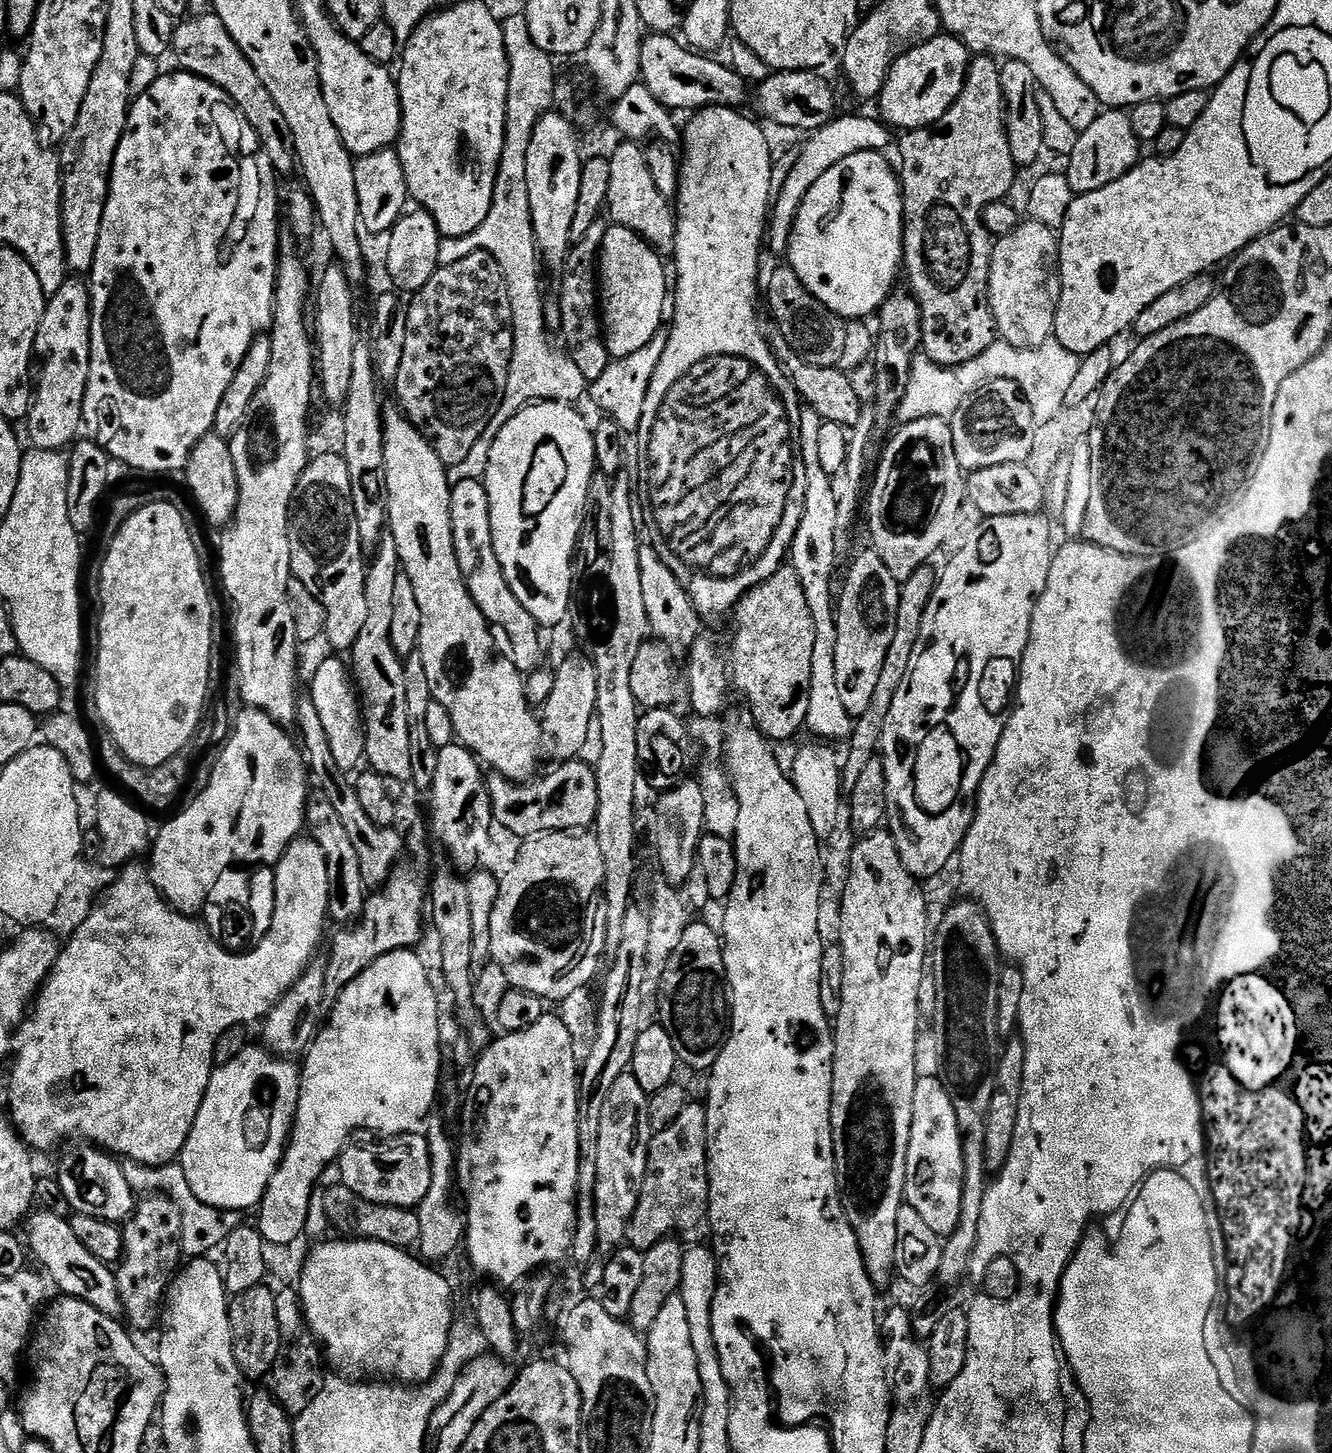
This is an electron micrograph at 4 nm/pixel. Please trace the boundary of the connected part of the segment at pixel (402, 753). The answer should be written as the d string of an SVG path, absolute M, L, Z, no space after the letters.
M388 534L381 539L375 549L370 563L366 568L364 589L366 590L366 626L362 626L362 634L352 643L350 649L350 672L358 689L358 699L362 705L364 721L364 755L371 771L379 772L381 776L398 778L408 782L412 779L410 766L410 722L406 718L406 678L404 677L405 661L394 650L390 642L390 618L394 618L394 586L396 579L402 575L400 555L395 548L394 538Z

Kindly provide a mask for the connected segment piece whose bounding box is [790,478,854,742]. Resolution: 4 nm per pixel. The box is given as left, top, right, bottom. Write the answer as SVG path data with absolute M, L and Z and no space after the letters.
M812 478L806 493L805 517L802 518L801 526L798 527L797 536L792 542L790 551L790 567L798 574L802 582L802 590L806 590L806 602L810 602L810 614L814 618L814 630L816 641L814 642L814 663L810 674L810 710L806 710L806 728L812 731L821 741L836 742L832 740L853 739L854 719L842 706L841 696L837 689L837 675L835 673L835 643L837 641L836 609L834 607L834 590L832 594L832 575L836 572L836 534L839 524L838 493L828 484L819 484L818 479Z

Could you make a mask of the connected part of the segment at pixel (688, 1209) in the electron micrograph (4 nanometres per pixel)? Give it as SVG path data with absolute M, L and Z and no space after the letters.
M689 1102L686 1110L675 1113L670 1127L660 1128L652 1137L646 1178L642 1182L640 1201L628 1226L626 1240L629 1245L645 1253L650 1246L673 1234L684 1242L700 1242L708 1231L708 1109L703 1103Z

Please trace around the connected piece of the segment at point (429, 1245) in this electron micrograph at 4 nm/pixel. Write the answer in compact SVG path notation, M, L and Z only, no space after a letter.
M434 1120L427 1125L427 1128L429 1128L426 1128L428 1149L432 1159L432 1181L430 1182L430 1190L426 1194L426 1198L418 1205L418 1215L420 1218L418 1248L425 1252L423 1255L429 1261L437 1262L436 1260L442 1259L443 1256L450 1255L459 1244L461 1247L462 1241L466 1236L466 1224L462 1219L461 1213L459 1216L452 1209L452 1196L448 1193L451 1188L454 1188L454 1173L456 1171L458 1152L454 1147L453 1137L452 1140L448 1137L448 1132L444 1129L443 1122Z

